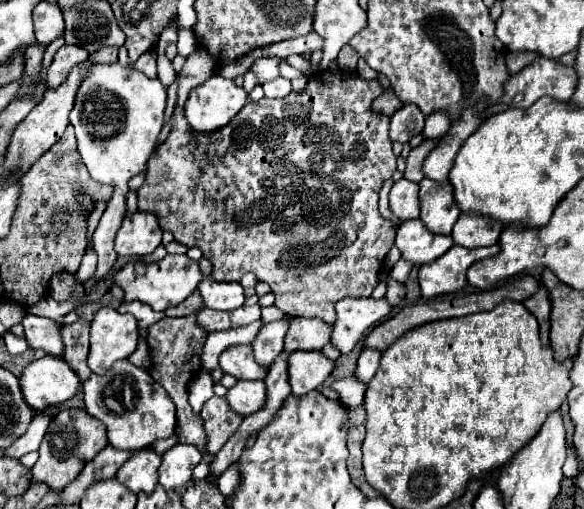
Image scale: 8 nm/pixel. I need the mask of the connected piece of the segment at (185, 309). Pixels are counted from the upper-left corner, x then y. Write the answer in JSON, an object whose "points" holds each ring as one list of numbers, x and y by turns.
{"points":[[195,291,195,293,193,293,191,297,187,297,181,305,167,309,165,315,171,315,171,317,187,317,187,315,197,313,199,309,203,309,203,299,201,299,199,291]]}

